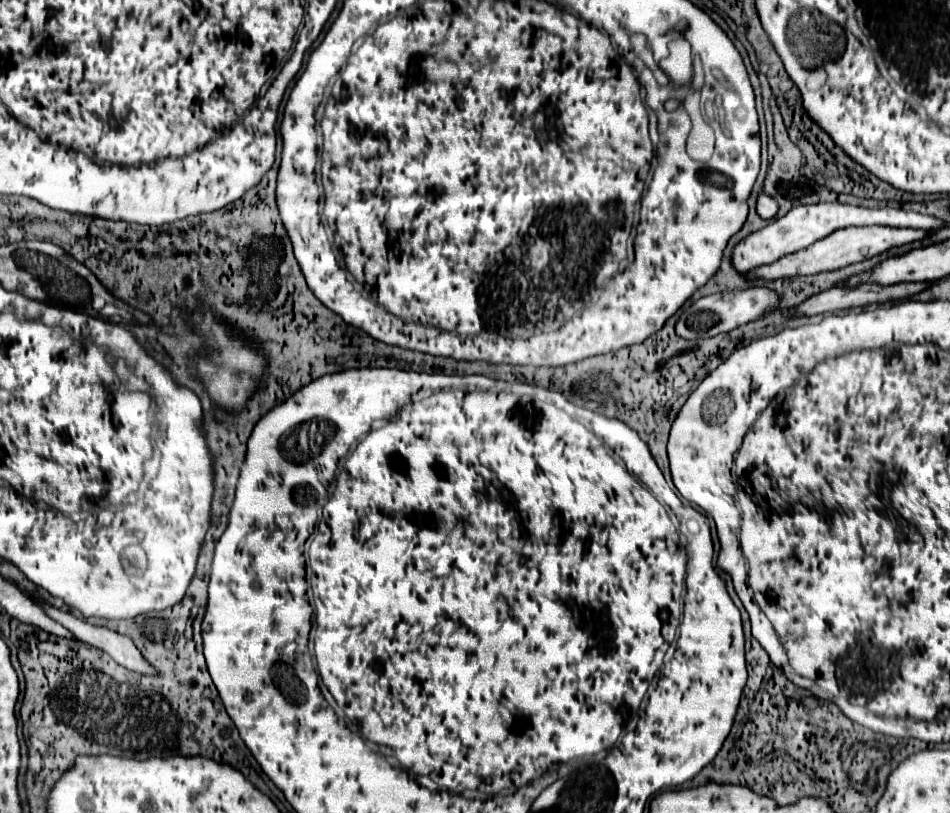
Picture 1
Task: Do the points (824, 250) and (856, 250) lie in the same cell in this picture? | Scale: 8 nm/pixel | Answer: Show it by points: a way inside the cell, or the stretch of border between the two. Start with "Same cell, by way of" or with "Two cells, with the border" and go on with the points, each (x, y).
Same cell, by way of (840, 245)

